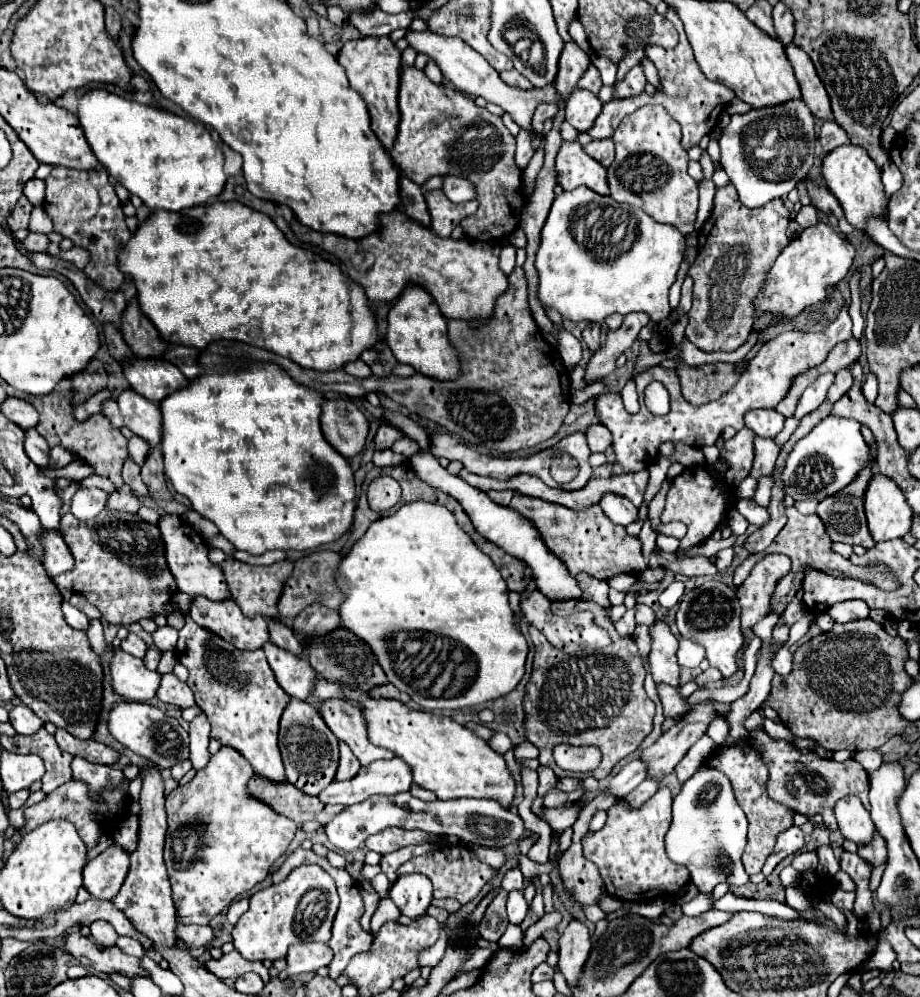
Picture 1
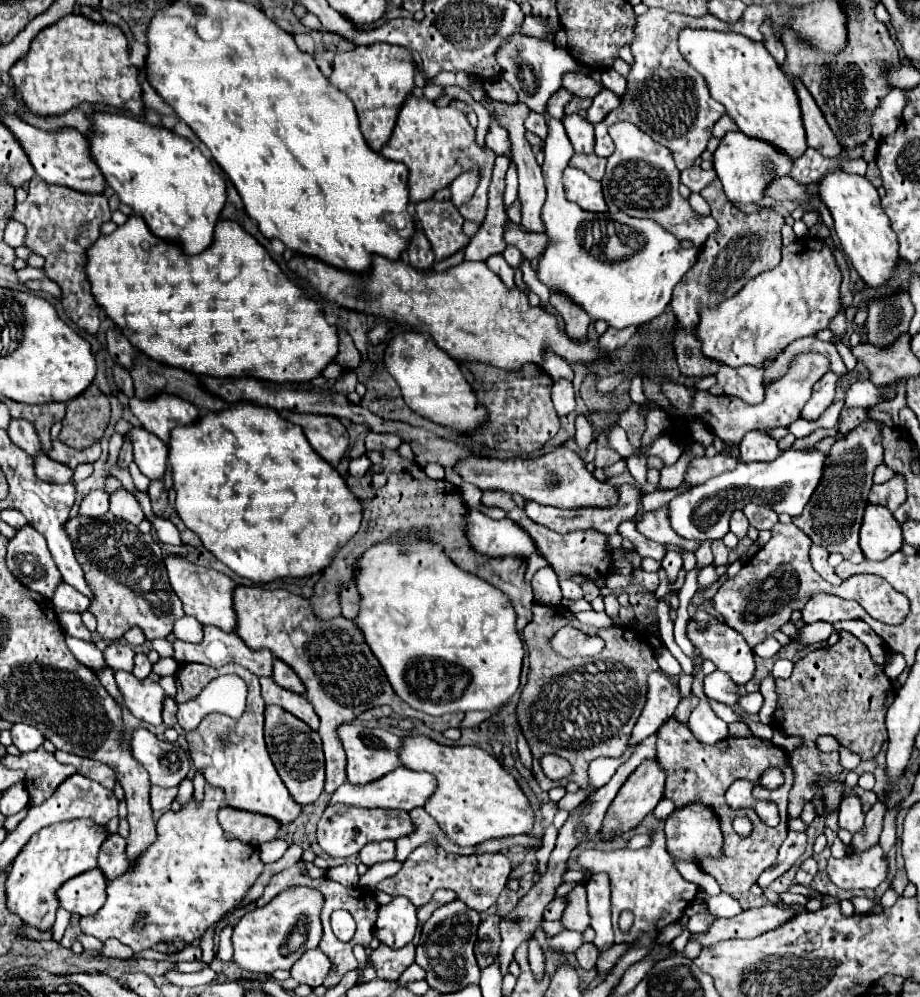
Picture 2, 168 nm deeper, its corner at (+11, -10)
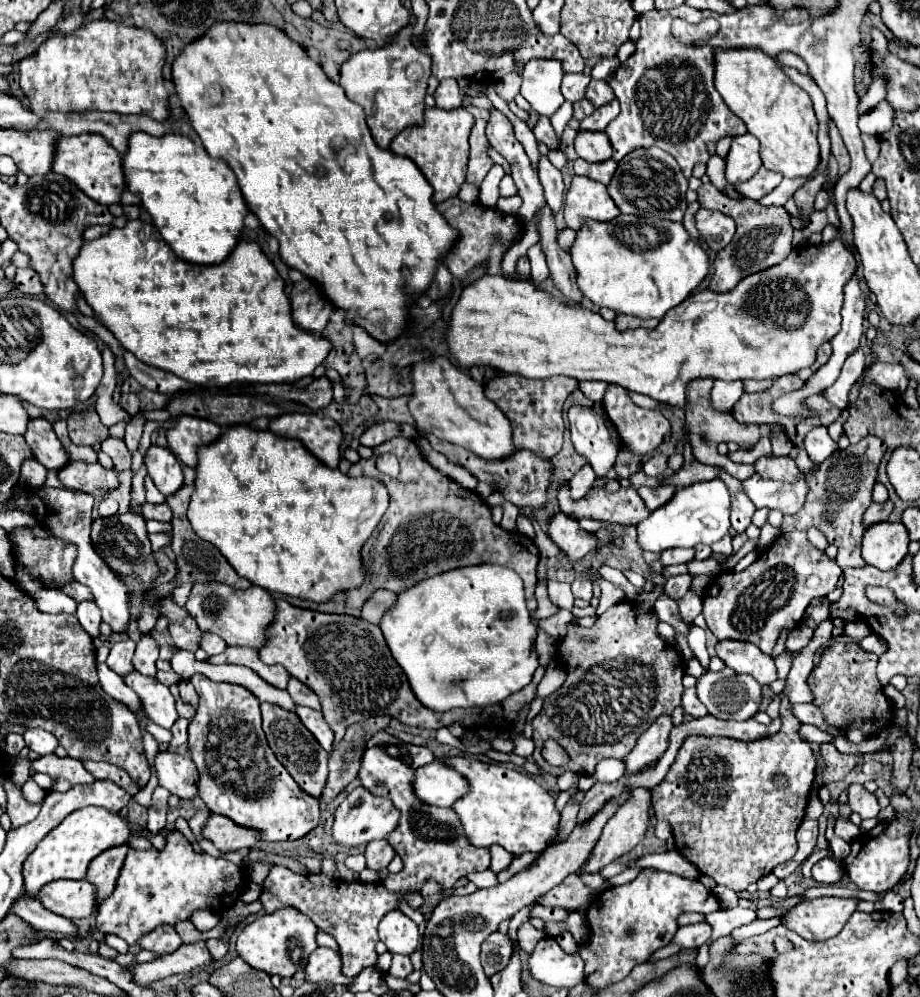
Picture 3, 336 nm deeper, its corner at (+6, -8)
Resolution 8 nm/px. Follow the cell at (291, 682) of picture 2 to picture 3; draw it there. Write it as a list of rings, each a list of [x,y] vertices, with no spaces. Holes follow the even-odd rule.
[[[289,677],[287,691],[289,691],[289,695],[293,697],[293,701],[295,701],[297,705],[307,705],[307,707],[319,709],[319,699],[317,699],[317,695],[315,695],[307,685],[303,685],[301,681],[297,681],[295,677]]]

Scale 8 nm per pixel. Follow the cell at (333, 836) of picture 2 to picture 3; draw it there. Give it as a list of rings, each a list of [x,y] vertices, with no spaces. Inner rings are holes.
[[[357,787],[353,789],[345,801],[337,807],[335,811],[335,819],[333,819],[333,827],[331,827],[331,837],[343,845],[343,847],[359,847],[359,845],[367,845],[373,839],[385,839],[389,833],[393,833],[393,829],[397,829],[397,821],[399,821],[401,813],[399,809],[383,797],[375,797],[371,795],[367,789]]]

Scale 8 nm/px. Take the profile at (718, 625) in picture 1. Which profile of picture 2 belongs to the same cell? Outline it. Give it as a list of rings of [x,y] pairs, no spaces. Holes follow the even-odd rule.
[[[698,609],[696,615],[694,615],[694,619],[688,621],[688,639],[696,647],[700,647],[704,659],[710,659],[720,671],[730,673],[730,677],[738,685],[744,685],[744,683],[748,683],[754,677],[756,665],[754,665],[754,651],[752,651],[752,647],[744,641],[744,637],[738,635],[738,631],[732,631],[728,625],[724,625],[718,619],[710,617],[702,609]]]

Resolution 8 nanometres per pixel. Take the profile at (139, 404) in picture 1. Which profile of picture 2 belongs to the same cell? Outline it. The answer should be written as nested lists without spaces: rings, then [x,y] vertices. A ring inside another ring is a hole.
[[[134,427],[126,435],[134,445],[134,463],[148,479],[162,479],[166,473],[168,447],[148,433],[144,427]]]

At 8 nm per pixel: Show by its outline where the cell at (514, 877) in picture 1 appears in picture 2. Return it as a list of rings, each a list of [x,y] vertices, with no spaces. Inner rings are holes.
[[[534,937],[528,939],[528,945],[530,945],[530,967],[534,977],[540,981],[544,977],[544,953],[538,947],[538,941]]]

